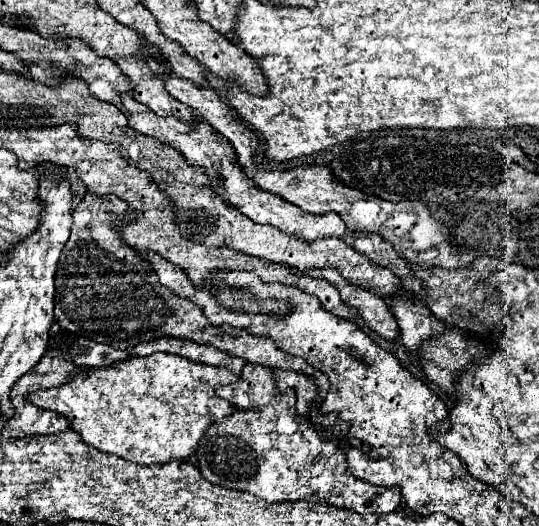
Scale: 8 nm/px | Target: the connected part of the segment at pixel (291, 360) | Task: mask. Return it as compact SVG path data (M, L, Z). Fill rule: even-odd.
M88 191L78 209L74 211L72 235L62 253L62 269L58 269L56 323L60 325L60 329L76 337L108 343L124 351L130 351L138 343L158 337L190 339L216 347L232 357L242 357L244 361L254 365L284 371L290 369L310 375L320 391L314 403L322 403L324 391L328 391L330 387L330 381L322 371L308 367L308 363L304 363L301 357L280 351L270 339L252 337L246 330L232 329L230 325L210 325L210 321L194 303L172 295L168 287L160 285L152 265L124 243L120 231L114 231L114 227L124 219L134 219L134 211L116 195L98 197Z

